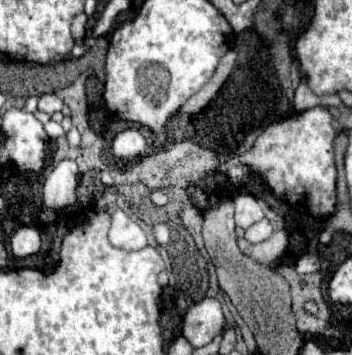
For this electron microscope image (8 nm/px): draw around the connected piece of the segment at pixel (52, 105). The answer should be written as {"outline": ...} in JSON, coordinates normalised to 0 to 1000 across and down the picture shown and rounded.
{"outline":[[[151,262],[145,268],[116,268],[111,290],[105,290],[105,307],[128,313],[139,324],[151,324],[156,313],[173,313],[173,301],[179,301],[179,285],[162,268],[151,268]]]}

